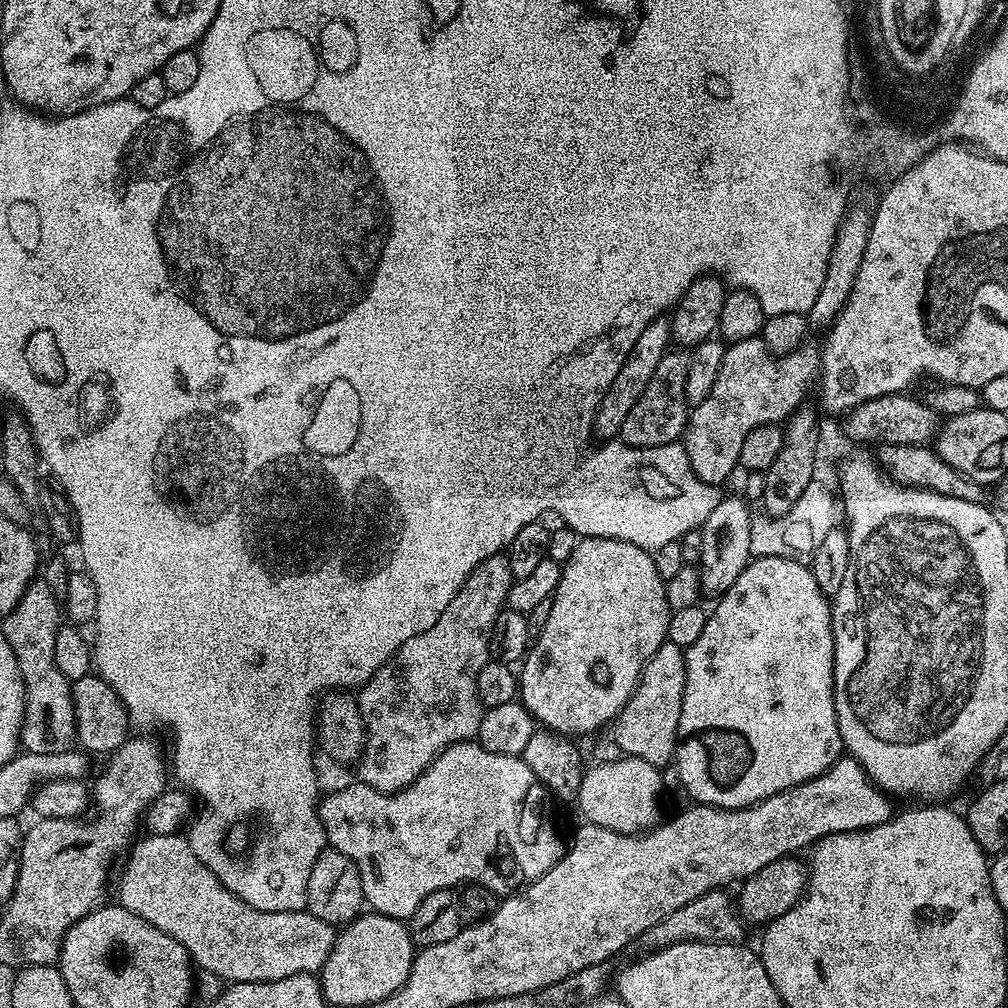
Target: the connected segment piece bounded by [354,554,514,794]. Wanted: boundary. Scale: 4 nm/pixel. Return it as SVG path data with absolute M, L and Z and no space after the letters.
M497 554L481 560L478 567L468 575L466 582L458 590L458 594L454 594L450 606L446 606L446 610L442 610L442 618L438 618L438 622L434 622L434 626L430 626L430 630L410 638L410 642L402 645L359 689L358 703L360 705L360 713L364 719L364 752L354 768L354 771L360 775L357 776L359 783L370 786L379 792L387 792L389 794L401 792L406 786L410 786L415 782L431 766L434 758L442 750L446 750L451 744L461 744L463 740L472 740L479 733L482 705L476 693L476 679L478 678L478 670L482 670L482 666L490 658L488 655L490 630L494 626L494 618L498 618L498 614L505 607L508 598L508 585L512 583L513 579L512 573L508 570L508 561L503 555Z

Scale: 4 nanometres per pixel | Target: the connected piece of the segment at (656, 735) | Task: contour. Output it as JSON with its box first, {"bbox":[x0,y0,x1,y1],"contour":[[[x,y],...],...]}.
{"bbox":[614,642,686,770],"contour":[[[665,642],[646,662],[636,689],[614,721],[614,739],[625,757],[633,756],[652,763],[659,770],[673,763],[676,755],[676,731],[682,714],[686,686],[685,649]]]}

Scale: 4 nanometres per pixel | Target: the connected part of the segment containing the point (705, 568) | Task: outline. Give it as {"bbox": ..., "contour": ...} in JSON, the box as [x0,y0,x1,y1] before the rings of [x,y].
{"bbox":[698,495,753,598],"contour":[[[725,495],[714,506],[710,518],[698,531],[702,534],[702,554],[700,555],[700,591],[705,597],[719,598],[724,595],[734,582],[738,582],[738,574],[746,570],[748,561],[753,559],[750,552],[750,530],[753,511],[748,510],[748,504],[740,496]]]}

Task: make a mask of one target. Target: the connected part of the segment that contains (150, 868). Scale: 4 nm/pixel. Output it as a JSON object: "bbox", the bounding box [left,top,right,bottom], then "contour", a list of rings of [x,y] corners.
{"bbox":[114,835,337,984],"contour":[[[145,835],[143,838],[137,839],[131,845],[130,851],[127,853],[128,861],[124,864],[124,869],[120,872],[120,881],[115,881],[114,896],[118,899],[119,907],[130,910],[130,914],[138,914],[138,918],[142,918],[146,922],[150,922],[150,926],[158,926],[158,930],[162,930],[166,934],[170,934],[170,938],[174,938],[188,951],[192,957],[192,963],[200,972],[208,972],[212,976],[216,976],[221,982],[228,984],[241,984],[242,982],[274,982],[278,978],[290,978],[294,974],[302,974],[310,972],[319,973],[324,967],[326,958],[330,954],[330,950],[336,941],[337,929],[331,924],[322,922],[322,918],[314,918],[314,914],[310,914],[307,910],[298,912],[267,912],[266,910],[254,910],[254,906],[250,906],[246,902],[242,902],[242,898],[238,898],[230,890],[226,890],[226,886],[222,886],[222,882],[215,876],[206,865],[193,854],[188,848],[187,839],[183,835],[175,836],[150,836]]]}

